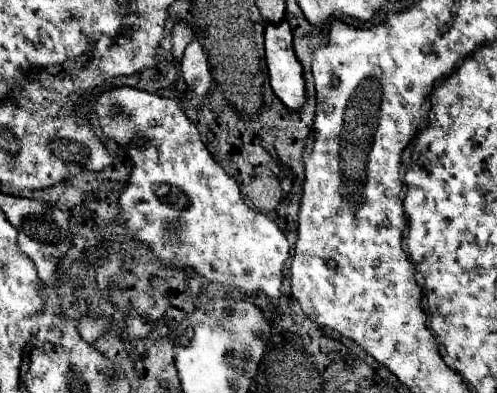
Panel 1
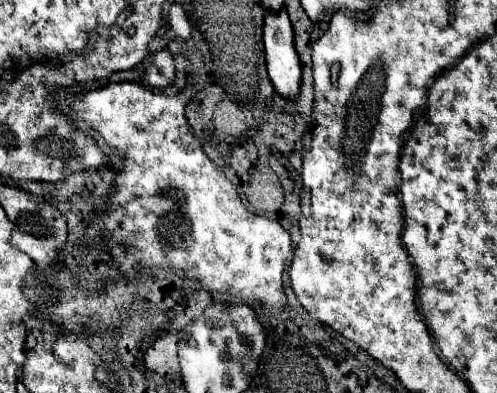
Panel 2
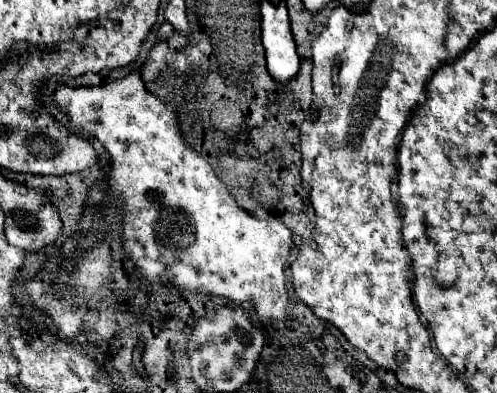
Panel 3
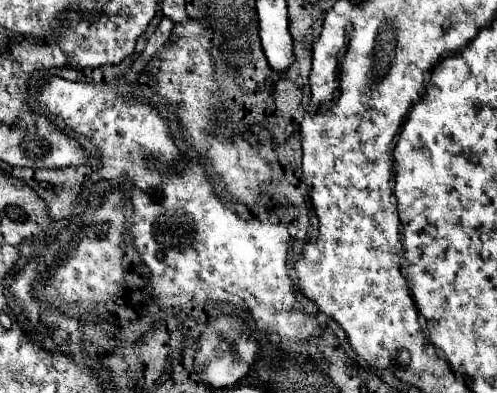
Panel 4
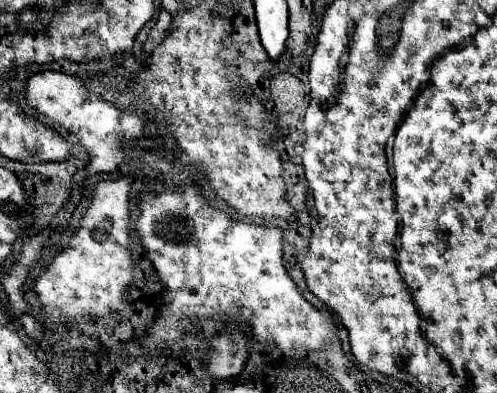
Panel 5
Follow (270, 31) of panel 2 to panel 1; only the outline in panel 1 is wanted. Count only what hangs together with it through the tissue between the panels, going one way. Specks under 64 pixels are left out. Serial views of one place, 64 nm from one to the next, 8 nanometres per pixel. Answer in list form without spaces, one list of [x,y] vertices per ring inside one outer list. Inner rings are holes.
[[[286,20],[266,24],[266,64],[274,94],[290,108],[300,110],[306,102],[302,64],[292,48],[292,30]]]

